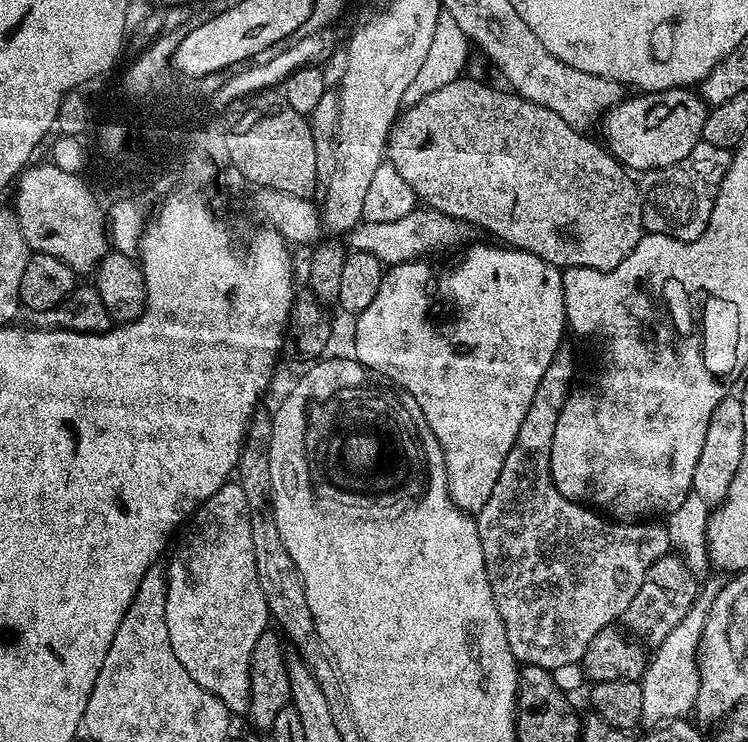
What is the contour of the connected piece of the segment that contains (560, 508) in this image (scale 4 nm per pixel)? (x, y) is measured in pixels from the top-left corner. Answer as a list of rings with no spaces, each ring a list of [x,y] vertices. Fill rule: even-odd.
[[[567,350],[557,352],[550,366],[546,366],[538,390],[534,390],[534,402],[530,402],[530,410],[526,410],[526,418],[522,418],[516,444],[510,446],[510,454],[506,454],[506,462],[502,462],[502,474],[498,474],[498,483],[490,499],[474,516],[478,538],[482,542],[486,574],[498,614],[502,614],[502,626],[506,626],[510,650],[521,665],[533,664],[549,670],[580,664],[586,646],[590,646],[590,638],[594,638],[598,630],[613,627],[623,617],[630,602],[634,602],[634,594],[638,594],[638,586],[642,586],[642,578],[646,578],[646,570],[670,552],[663,523],[609,522],[591,507],[576,504],[558,494],[550,483],[547,463],[554,426],[564,405],[564,397],[577,379],[575,376],[575,358]],[[523,468],[528,471],[528,484],[524,484],[524,476],[520,473]]]

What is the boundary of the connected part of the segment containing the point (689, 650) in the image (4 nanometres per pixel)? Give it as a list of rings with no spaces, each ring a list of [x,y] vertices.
[[[708,578],[696,593],[696,601],[686,610],[686,618],[666,634],[666,638],[651,653],[644,675],[640,677],[642,686],[642,721],[645,725],[665,724],[668,720],[687,717],[695,709],[700,681],[700,635],[706,626],[708,611],[712,609],[714,598],[720,593],[721,581]]]

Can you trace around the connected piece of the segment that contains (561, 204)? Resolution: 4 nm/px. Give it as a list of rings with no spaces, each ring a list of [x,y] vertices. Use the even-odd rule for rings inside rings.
[[[468,79],[455,80],[442,86],[442,90],[434,90],[434,94],[426,94],[422,102],[405,107],[396,123],[392,125],[392,133],[388,136],[386,160],[396,167],[398,174],[402,174],[402,178],[406,178],[406,183],[409,184],[410,190],[414,190],[417,201],[421,205],[433,208],[436,212],[453,216],[467,225],[477,224],[478,227],[485,228],[494,235],[491,237],[501,245],[520,248],[524,252],[542,258],[542,262],[550,262],[555,268],[561,270],[593,268],[608,272],[614,266],[618,266],[618,262],[622,262],[622,258],[626,258],[626,254],[630,254],[630,250],[634,250],[634,246],[638,246],[640,239],[646,235],[642,218],[644,202],[640,199],[640,185],[633,179],[628,169],[613,158],[603,143],[595,144],[581,129],[572,128],[566,122],[562,122],[562,118],[558,118],[554,110],[546,110],[546,106],[538,106],[511,90],[499,92],[498,89],[491,88],[480,80]]]

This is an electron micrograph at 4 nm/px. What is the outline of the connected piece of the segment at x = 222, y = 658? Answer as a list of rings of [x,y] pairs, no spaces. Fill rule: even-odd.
[[[239,482],[224,484],[209,500],[204,501],[192,513],[186,524],[188,533],[181,538],[180,549],[177,550],[176,557],[172,560],[172,565],[167,565],[166,568],[168,578],[168,589],[166,590],[166,626],[170,634],[170,646],[174,646],[174,654],[178,658],[178,662],[182,662],[186,674],[190,674],[190,678],[194,678],[194,682],[198,682],[198,686],[202,686],[210,694],[214,694],[220,699],[228,708],[229,713],[232,714],[236,714],[236,712],[244,714],[248,711],[248,699],[250,698],[250,658],[254,654],[254,646],[257,644],[258,638],[262,638],[262,634],[270,624],[268,603],[262,594],[262,586],[258,586],[258,566],[254,558],[254,530],[250,530],[251,513],[250,506],[246,502],[246,490],[242,490]]]

